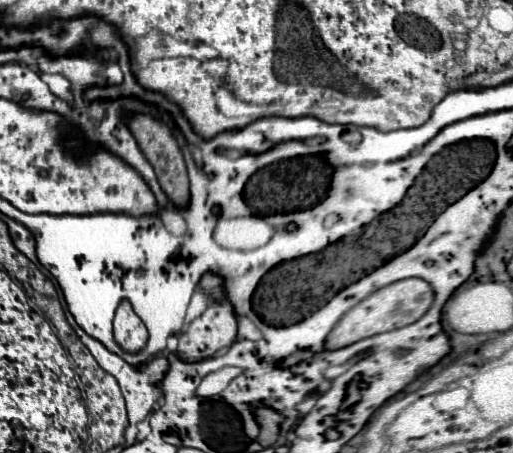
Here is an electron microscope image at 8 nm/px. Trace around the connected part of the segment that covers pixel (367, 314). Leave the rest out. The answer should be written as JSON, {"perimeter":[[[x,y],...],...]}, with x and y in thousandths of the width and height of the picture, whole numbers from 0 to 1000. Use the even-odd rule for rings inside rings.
{"perimeter":[[[825,616],[770,620],[770,625],[731,642],[727,651],[719,651],[715,660],[696,669],[680,691],[673,691],[665,700],[665,709],[653,717],[653,726],[641,735],[634,766],[637,770],[661,770],[661,766],[684,762],[692,753],[704,753],[712,744],[809,713],[840,678],[840,669],[844,669],[844,638],[832,620],[825,620]]]}

